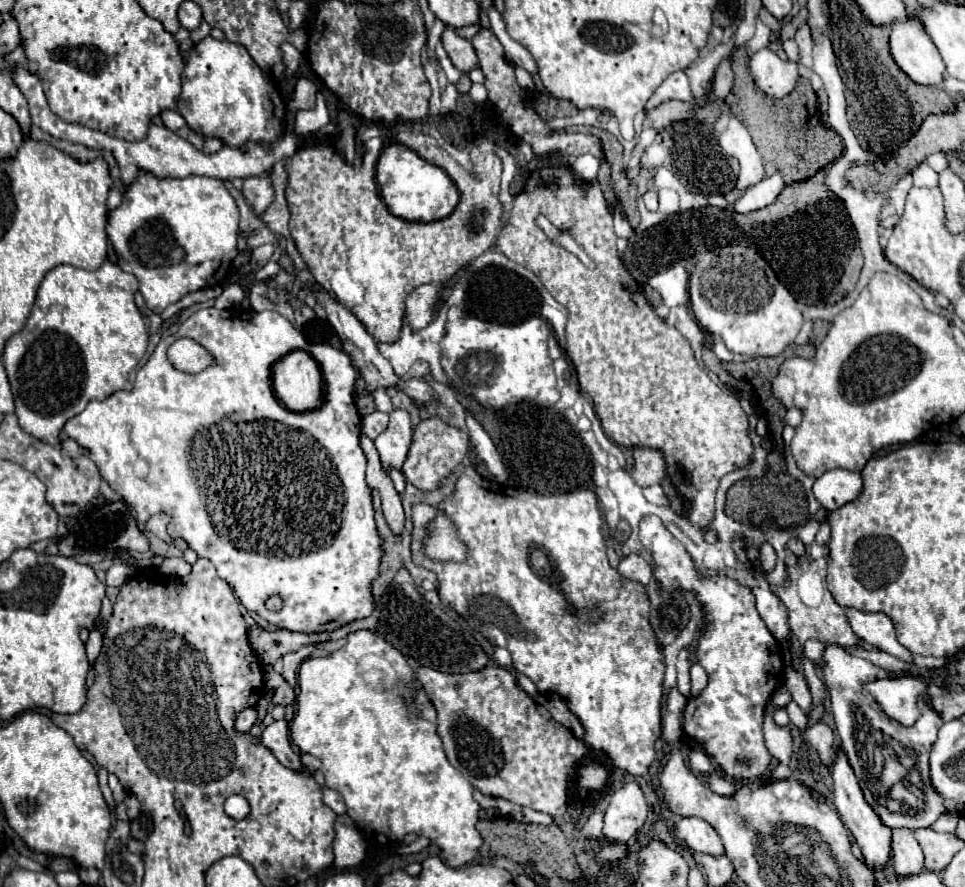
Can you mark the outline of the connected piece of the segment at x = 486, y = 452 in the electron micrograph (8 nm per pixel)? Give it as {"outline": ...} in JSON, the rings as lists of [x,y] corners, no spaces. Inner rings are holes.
{"outline":[[[464,410],[464,414],[466,414],[466,426],[468,426],[468,432],[470,432],[470,440],[472,440],[474,446],[476,446],[478,458],[486,462],[488,470],[496,476],[498,482],[506,484],[508,476],[506,476],[506,470],[504,470],[504,464],[502,464],[502,460],[500,460],[500,454],[498,454],[494,442],[492,442],[490,436],[488,436],[488,432],[486,432],[486,430],[482,428],[482,424],[472,416],[470,410]]]}

